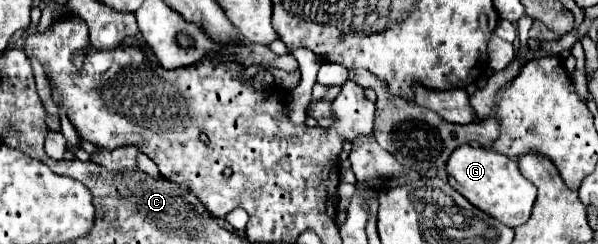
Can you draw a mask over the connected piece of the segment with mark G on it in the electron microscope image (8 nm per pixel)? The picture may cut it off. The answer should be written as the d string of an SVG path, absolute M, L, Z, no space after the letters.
M465 144L459 146L447 160L447 174L449 174L449 184L459 194L463 194L467 200L471 200L471 204L487 212L489 216L497 218L505 226L517 228L519 224L529 220L537 196L537 188L527 178L523 178L515 160L497 154L493 150L485 150L483 146Z

